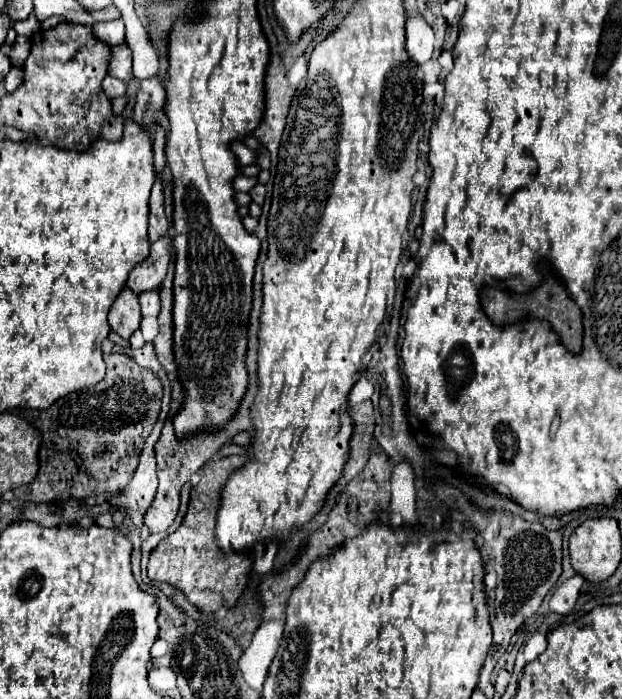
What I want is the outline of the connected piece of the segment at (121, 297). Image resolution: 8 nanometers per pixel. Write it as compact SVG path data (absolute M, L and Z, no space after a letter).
M124 285L124 289L118 293L114 305L110 307L108 313L108 321L112 331L116 331L120 337L128 339L138 327L140 327L140 303L138 303L138 295Z

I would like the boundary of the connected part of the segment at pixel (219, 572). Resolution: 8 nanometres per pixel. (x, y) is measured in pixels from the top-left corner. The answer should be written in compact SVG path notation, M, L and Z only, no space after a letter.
M230 455L222 459L210 459L208 465L202 467L202 477L190 491L188 513L182 525L152 549L148 561L148 579L164 581L180 589L188 601L206 615L212 615L220 609L232 609L250 581L250 553L224 555L214 541L214 519L220 503L220 489L228 481L230 473L234 473L234 469L238 469L242 463L244 455Z

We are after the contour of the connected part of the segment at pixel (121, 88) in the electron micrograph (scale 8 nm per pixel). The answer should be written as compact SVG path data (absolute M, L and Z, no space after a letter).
M106 75L104 83L102 83L102 89L104 89L104 93L110 99L114 99L114 97L120 97L120 95L126 93L126 83L120 81L120 79L116 79L116 77L112 77L112 75Z

